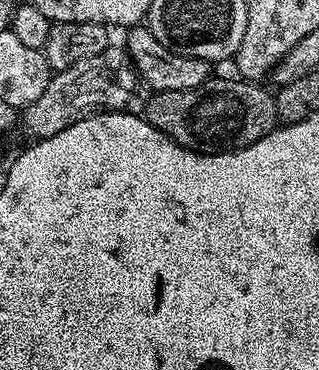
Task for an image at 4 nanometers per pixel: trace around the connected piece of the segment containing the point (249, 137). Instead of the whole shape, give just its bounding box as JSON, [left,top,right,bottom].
[145,78,280,152]

